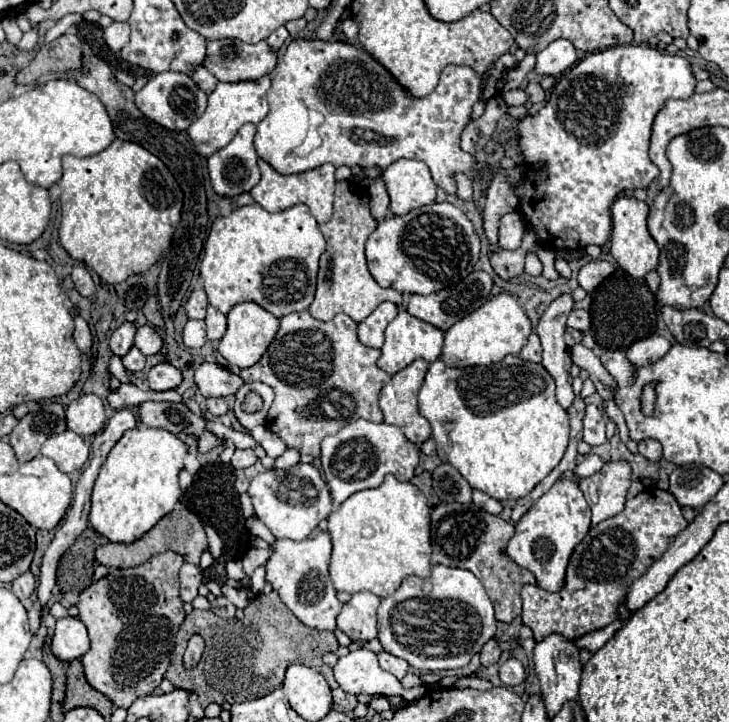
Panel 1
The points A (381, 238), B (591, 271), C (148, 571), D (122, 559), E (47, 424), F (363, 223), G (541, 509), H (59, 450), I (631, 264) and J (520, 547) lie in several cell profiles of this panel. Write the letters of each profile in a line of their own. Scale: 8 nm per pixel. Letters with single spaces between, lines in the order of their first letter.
A
B
C
D
E
F
G J
H
I

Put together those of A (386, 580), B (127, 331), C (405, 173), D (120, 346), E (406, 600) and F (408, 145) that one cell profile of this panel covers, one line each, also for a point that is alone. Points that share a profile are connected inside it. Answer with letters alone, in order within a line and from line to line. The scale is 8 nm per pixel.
A
B D
C
E
F

